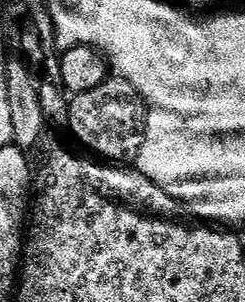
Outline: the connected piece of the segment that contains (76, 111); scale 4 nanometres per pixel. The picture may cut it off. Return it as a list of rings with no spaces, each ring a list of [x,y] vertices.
[[[108,80],[93,88],[93,92],[76,94],[70,99],[69,133],[87,149],[84,151],[104,163],[134,163],[145,144],[148,107],[131,93],[129,82]]]

